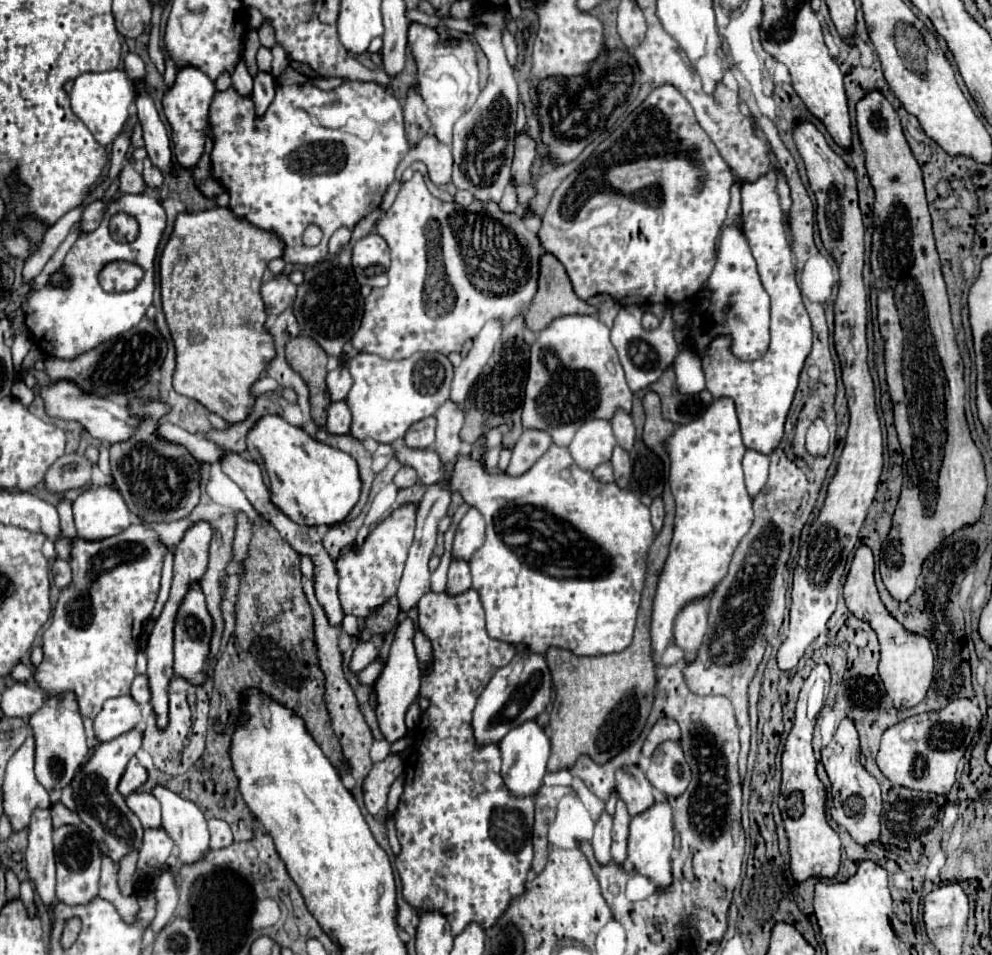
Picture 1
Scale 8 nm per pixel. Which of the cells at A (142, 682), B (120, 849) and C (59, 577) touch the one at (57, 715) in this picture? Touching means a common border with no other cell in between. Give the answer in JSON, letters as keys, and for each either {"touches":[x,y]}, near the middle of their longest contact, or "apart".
{"A":"apart","B":{"touches":[76,771]},"C":"apart"}

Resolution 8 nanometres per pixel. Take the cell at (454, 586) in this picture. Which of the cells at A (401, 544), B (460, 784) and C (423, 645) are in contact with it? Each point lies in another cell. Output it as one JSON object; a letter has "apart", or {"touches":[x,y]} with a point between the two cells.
{"A":"apart","B":{"touches":[458,593]},"C":"apart"}

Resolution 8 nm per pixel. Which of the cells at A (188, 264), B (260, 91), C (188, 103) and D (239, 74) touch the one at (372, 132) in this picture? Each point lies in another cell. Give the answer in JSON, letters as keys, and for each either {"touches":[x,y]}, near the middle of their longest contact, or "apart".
{"A":{"touches":[259,228]},"B":{"touches":[268,105]},"C":{"touches":[208,113]},"D":{"touches":[239,92]}}

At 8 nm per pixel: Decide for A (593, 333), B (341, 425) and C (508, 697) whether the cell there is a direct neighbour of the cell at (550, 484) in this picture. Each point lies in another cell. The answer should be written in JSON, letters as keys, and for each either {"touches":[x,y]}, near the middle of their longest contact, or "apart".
{"A":{"touches":[560,445]},"B":"apart","C":{"touches":[536,652]}}

